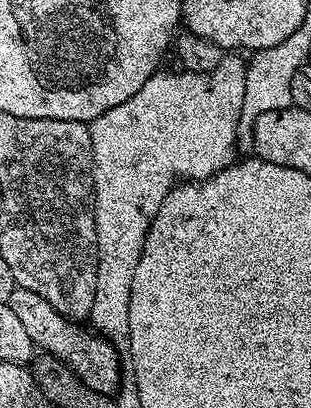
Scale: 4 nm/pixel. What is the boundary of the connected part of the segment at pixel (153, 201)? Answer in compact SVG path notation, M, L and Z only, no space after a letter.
M226 53L223 54L222 64L211 71L159 69L151 79L144 81L140 93L135 93L128 97L128 101L116 105L116 109L108 109L108 113L96 117L89 124L94 150L94 220L98 234L98 276L96 301L92 301L88 323L91 328L99 327L94 329L115 345L121 344L121 339L123 342L130 338L128 301L132 297L132 277L136 273L136 265L140 265L140 253L144 253L148 229L158 215L166 194L181 179L206 179L235 162L240 109L244 105L246 64L247 60L241 54Z

